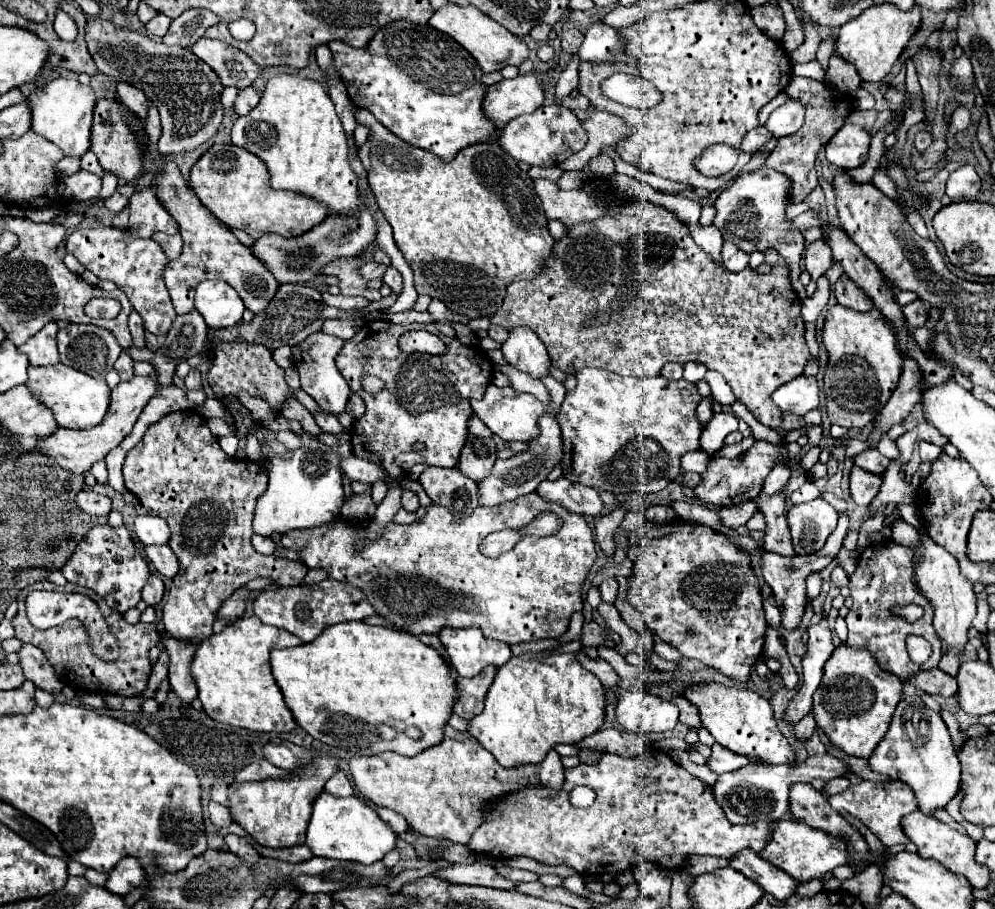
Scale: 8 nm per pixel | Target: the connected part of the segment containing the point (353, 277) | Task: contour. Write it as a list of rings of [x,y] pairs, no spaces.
[[[331,261],[325,269],[325,275],[337,275],[339,277],[339,289],[343,295],[363,295],[369,301],[381,301],[383,295],[379,291],[369,291],[367,281],[359,277],[359,261]]]

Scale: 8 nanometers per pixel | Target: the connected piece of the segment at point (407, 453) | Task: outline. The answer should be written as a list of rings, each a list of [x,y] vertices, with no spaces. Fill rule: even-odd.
[[[365,321],[355,337],[347,339],[341,353],[337,355],[337,369],[343,375],[343,379],[349,383],[349,387],[363,397],[367,411],[361,419],[357,419],[353,423],[351,429],[351,443],[353,443],[353,453],[357,457],[369,459],[377,465],[381,465],[391,477],[401,479],[409,473],[409,469],[417,463],[425,463],[425,465],[439,465],[439,467],[455,467],[459,461],[459,453],[467,441],[467,425],[469,419],[473,415],[473,409],[469,405],[471,399],[479,399],[483,397],[485,389],[491,385],[493,381],[493,363],[487,357],[487,353],[479,347],[471,347],[471,345],[463,345],[457,337],[447,337],[441,331],[433,331],[445,345],[447,345],[447,353],[443,355],[423,355],[423,353],[413,353],[413,355],[405,355],[399,349],[399,337],[407,331],[413,329],[427,329],[429,325],[395,325],[389,321]],[[411,373],[417,373],[417,377],[413,377],[413,381],[409,379]],[[367,375],[375,375],[379,377],[385,387],[371,395],[361,387],[361,379]],[[413,443],[423,443],[423,451],[413,451],[411,445]]]

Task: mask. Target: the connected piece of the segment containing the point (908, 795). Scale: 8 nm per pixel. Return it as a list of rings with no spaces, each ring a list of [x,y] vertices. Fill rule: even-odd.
[[[861,779],[859,783],[849,785],[843,793],[829,797],[829,805],[835,811],[839,811],[839,813],[847,811],[851,817],[861,821],[885,847],[909,843],[909,837],[903,833],[901,819],[903,819],[903,815],[915,813],[919,809],[919,803],[915,801],[915,793],[907,783],[903,783],[903,781],[877,783],[877,781],[867,781],[867,779]]]

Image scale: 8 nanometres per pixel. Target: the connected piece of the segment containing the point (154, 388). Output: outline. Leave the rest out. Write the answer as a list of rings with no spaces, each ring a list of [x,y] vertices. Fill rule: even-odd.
[[[135,375],[131,381],[121,381],[113,391],[111,391],[111,405],[109,411],[103,419],[103,423],[99,423],[97,427],[85,429],[85,431],[73,431],[73,429],[63,429],[59,427],[51,437],[47,437],[47,441],[43,441],[35,451],[41,451],[45,455],[51,455],[57,459],[57,463],[75,473],[75,475],[83,475],[91,469],[91,465],[99,459],[105,459],[105,455],[117,447],[133,429],[135,421],[139,419],[143,407],[149,403],[151,397],[155,397],[159,391],[159,385],[155,379],[151,377],[139,377]]]

